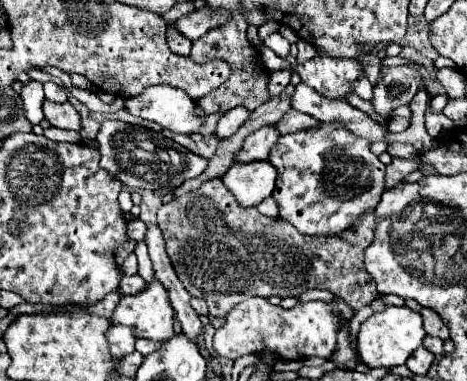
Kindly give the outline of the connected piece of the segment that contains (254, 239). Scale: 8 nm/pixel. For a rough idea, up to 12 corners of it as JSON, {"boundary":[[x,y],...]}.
{"boundary":[[222,179],[158,209],[178,279],[224,317],[326,289],[360,309],[376,215],[302,235]]}

